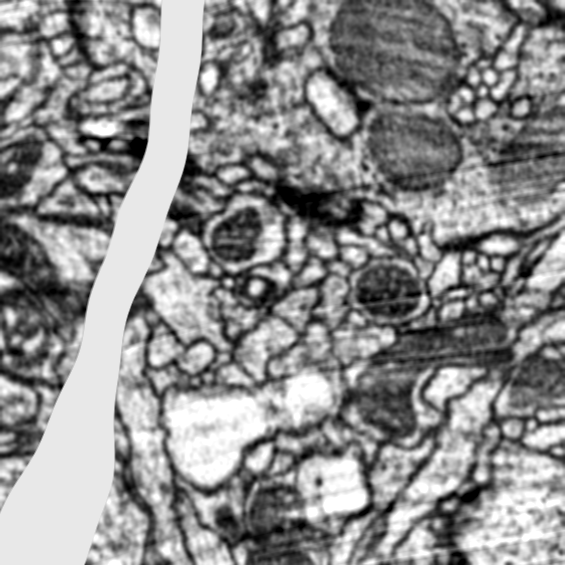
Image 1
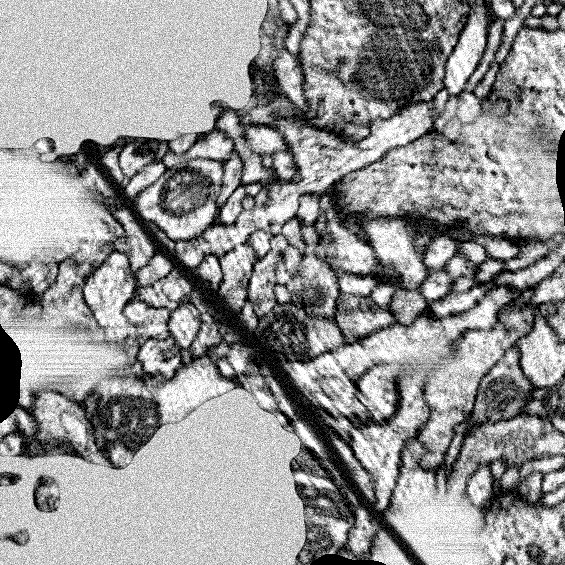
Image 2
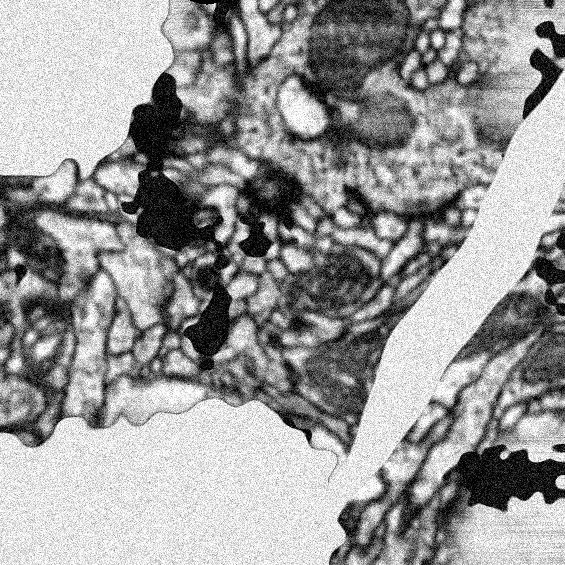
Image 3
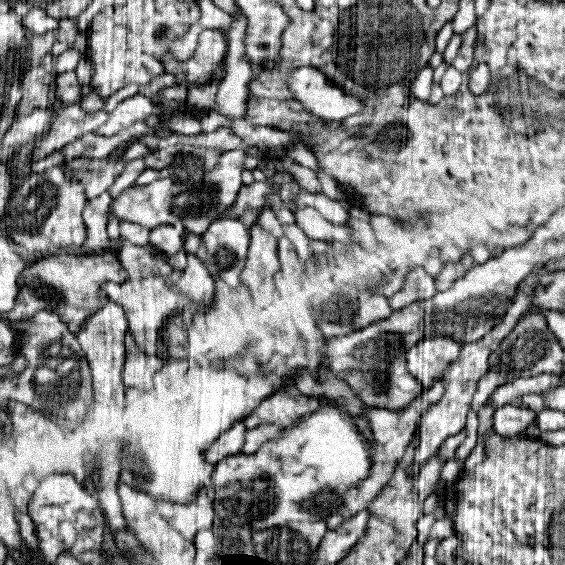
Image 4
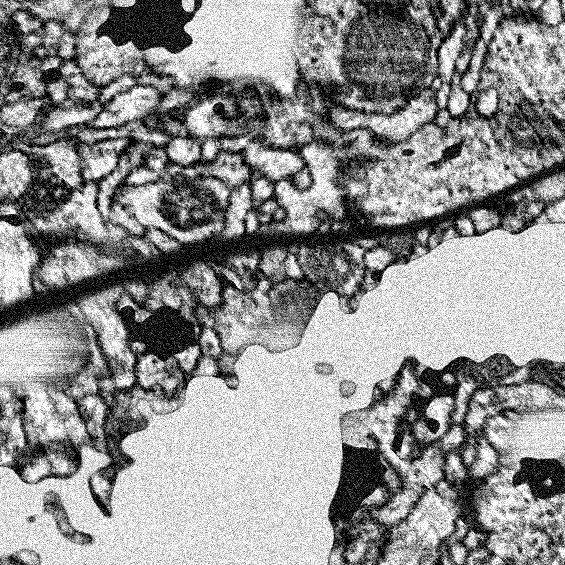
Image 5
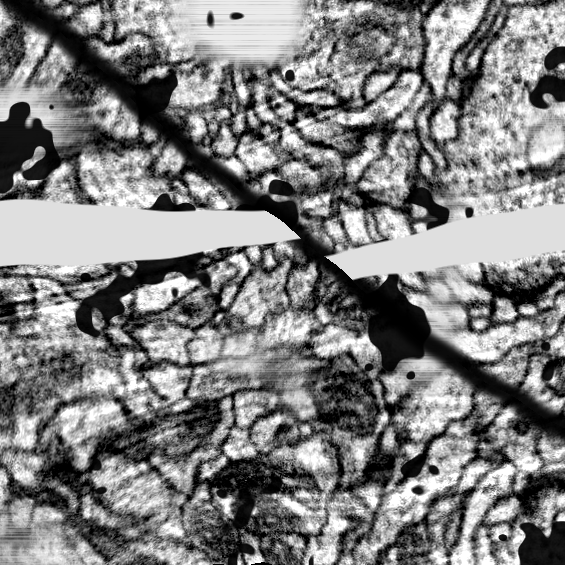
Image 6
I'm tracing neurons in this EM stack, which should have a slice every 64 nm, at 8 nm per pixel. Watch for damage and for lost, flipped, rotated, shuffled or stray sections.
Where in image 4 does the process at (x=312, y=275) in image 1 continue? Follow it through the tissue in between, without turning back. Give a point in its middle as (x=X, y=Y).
(x=267, y=221)

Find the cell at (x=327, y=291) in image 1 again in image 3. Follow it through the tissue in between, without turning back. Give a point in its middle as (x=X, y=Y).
(x=261, y=304)

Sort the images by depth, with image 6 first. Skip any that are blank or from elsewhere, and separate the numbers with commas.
6, 2, 5, 4, 3, 1

